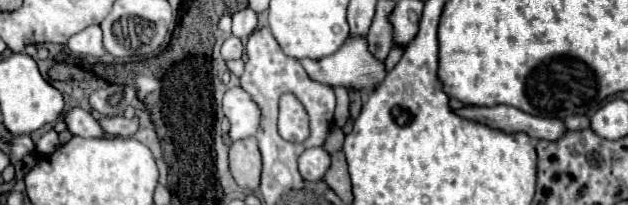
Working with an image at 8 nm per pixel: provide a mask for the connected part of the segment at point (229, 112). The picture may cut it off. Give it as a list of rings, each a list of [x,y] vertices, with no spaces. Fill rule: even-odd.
[[[240,86],[224,94],[224,114],[230,122],[230,140],[250,138],[260,126],[260,110]]]

